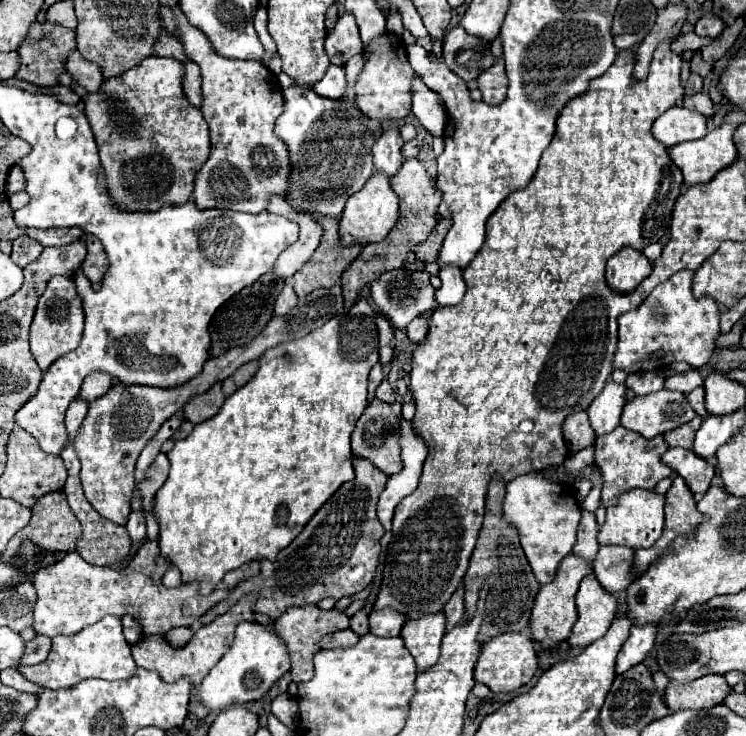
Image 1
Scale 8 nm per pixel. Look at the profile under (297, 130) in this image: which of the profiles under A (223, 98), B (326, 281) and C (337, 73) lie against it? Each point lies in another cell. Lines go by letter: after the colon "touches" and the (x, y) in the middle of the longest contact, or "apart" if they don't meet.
A: touches (283, 141)
B: touches (325, 214)
C: touches (323, 95)

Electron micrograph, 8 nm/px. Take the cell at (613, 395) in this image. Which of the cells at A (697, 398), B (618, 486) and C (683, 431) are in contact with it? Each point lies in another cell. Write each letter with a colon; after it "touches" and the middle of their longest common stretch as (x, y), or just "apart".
A: apart
B: touches (608, 432)
C: apart

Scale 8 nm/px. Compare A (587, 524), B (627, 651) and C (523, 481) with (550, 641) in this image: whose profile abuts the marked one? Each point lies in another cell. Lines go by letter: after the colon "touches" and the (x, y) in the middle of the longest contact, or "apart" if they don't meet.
A: touches (581, 558)
B: apart
C: touches (557, 569)

